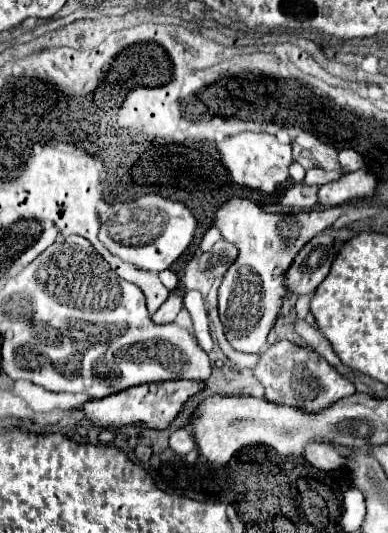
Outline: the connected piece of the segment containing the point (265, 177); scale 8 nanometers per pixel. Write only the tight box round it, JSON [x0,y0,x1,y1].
[218,133,292,193]

